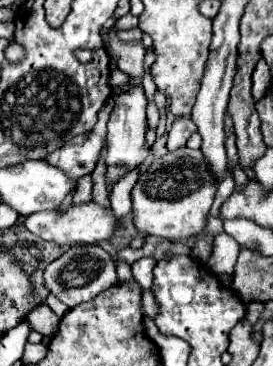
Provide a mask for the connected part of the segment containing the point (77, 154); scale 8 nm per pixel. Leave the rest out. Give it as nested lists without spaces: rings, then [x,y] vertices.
[[[108,99],[104,107],[98,113],[96,127],[86,135],[76,135],[64,147],[56,149],[52,155],[46,157],[48,163],[54,167],[60,167],[66,175],[72,175],[72,179],[80,179],[86,173],[92,173],[96,167],[96,161],[100,157],[100,149],[104,147],[106,137],[106,123],[110,117],[114,103]]]

